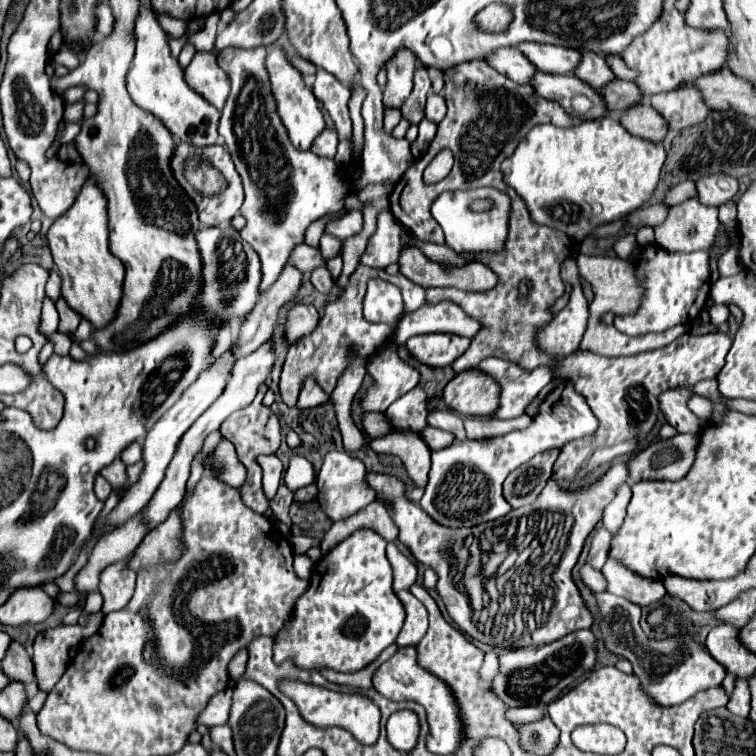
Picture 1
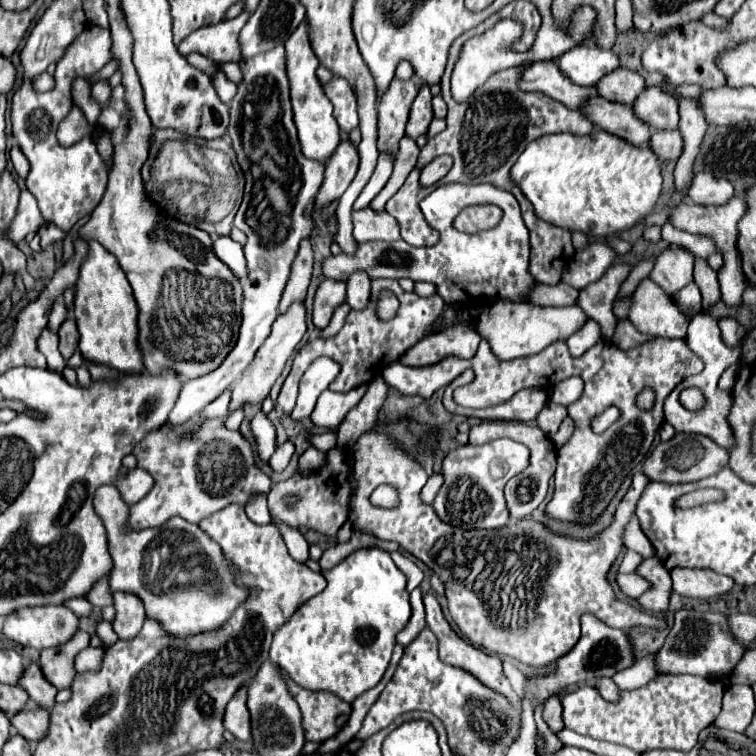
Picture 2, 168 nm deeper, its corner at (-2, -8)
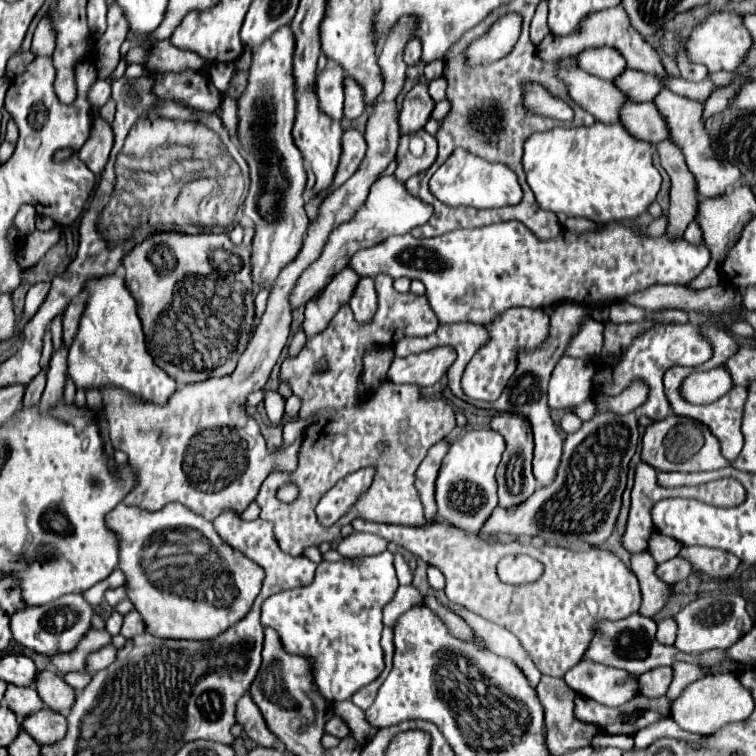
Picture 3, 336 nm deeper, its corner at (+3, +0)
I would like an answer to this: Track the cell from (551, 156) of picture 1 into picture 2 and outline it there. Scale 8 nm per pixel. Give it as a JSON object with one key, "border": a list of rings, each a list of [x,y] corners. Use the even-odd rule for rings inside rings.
{"border":[[[595,128],[587,136],[547,134],[533,140],[511,168],[511,178],[535,206],[541,220],[567,230],[579,230],[589,238],[607,238],[609,234],[633,228],[653,210],[661,194],[661,168],[651,148],[633,146],[601,128]]]}

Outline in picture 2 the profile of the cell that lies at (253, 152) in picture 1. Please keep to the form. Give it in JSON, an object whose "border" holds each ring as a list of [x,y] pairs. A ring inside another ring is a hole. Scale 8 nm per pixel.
{"border":[[[279,46],[271,52],[253,56],[251,60],[241,60],[239,68],[243,72],[243,80],[229,104],[229,134],[239,166],[245,174],[245,194],[235,216],[235,226],[247,234],[245,258],[249,274],[243,282],[243,324],[239,330],[237,346],[225,358],[225,362],[215,372],[187,380],[183,384],[179,398],[169,414],[171,426],[185,424],[211,400],[223,394],[251,364],[255,352],[269,336],[271,324],[277,318],[281,294],[291,274],[291,264],[299,250],[299,242],[313,230],[307,212],[313,210],[315,196],[323,184],[323,164],[307,160],[297,140],[289,100],[289,80],[285,72],[285,48]]]}

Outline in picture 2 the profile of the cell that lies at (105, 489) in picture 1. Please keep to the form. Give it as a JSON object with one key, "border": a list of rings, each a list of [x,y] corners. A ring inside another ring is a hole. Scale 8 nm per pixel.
{"border":[[[99,486],[95,492],[93,506],[105,524],[107,540],[109,540],[109,554],[115,562],[113,574],[109,578],[111,592],[125,590],[125,592],[137,594],[145,606],[147,618],[157,620],[167,634],[195,636],[201,632],[211,632],[215,628],[221,628],[231,618],[231,612],[235,612],[235,608],[243,604],[243,600],[247,600],[249,588],[239,586],[235,582],[237,570],[223,556],[223,550],[219,548],[219,544],[215,544],[197,524],[191,524],[177,516],[159,528],[131,530],[129,528],[129,506],[121,500],[115,486]]]}

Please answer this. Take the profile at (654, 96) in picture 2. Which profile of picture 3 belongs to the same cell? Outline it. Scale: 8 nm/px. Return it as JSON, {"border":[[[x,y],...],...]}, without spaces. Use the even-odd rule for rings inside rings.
{"border":[[[662,88],[658,92],[658,96],[654,98],[654,104],[656,104],[658,112],[662,114],[662,118],[666,120],[666,126],[670,130],[670,138],[682,148],[684,158],[686,158],[686,166],[696,180],[696,192],[700,196],[714,198],[738,184],[738,178],[740,178],[738,168],[730,166],[730,162],[726,159],[718,159],[715,156],[714,148],[710,146],[710,138],[708,138],[704,124],[702,124],[702,108],[704,106],[700,102],[690,100],[690,98],[682,98],[682,96]]]}

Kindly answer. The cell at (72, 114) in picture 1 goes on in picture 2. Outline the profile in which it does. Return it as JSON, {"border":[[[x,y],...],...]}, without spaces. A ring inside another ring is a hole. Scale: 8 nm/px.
{"border":[[[99,80],[93,84],[93,98],[99,100],[101,104],[107,104],[107,100],[111,98],[111,84],[109,80]]]}

